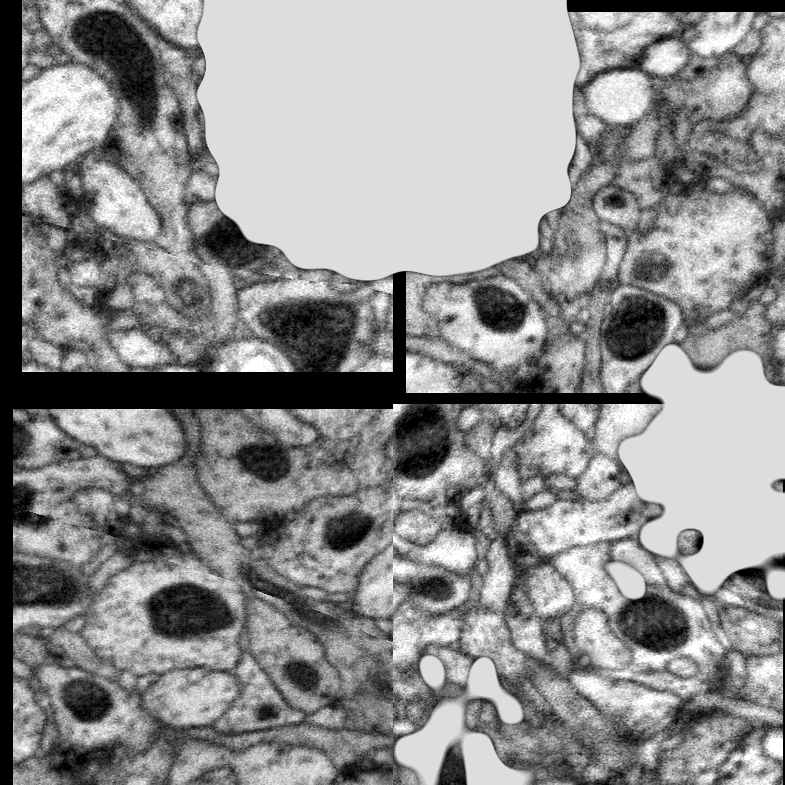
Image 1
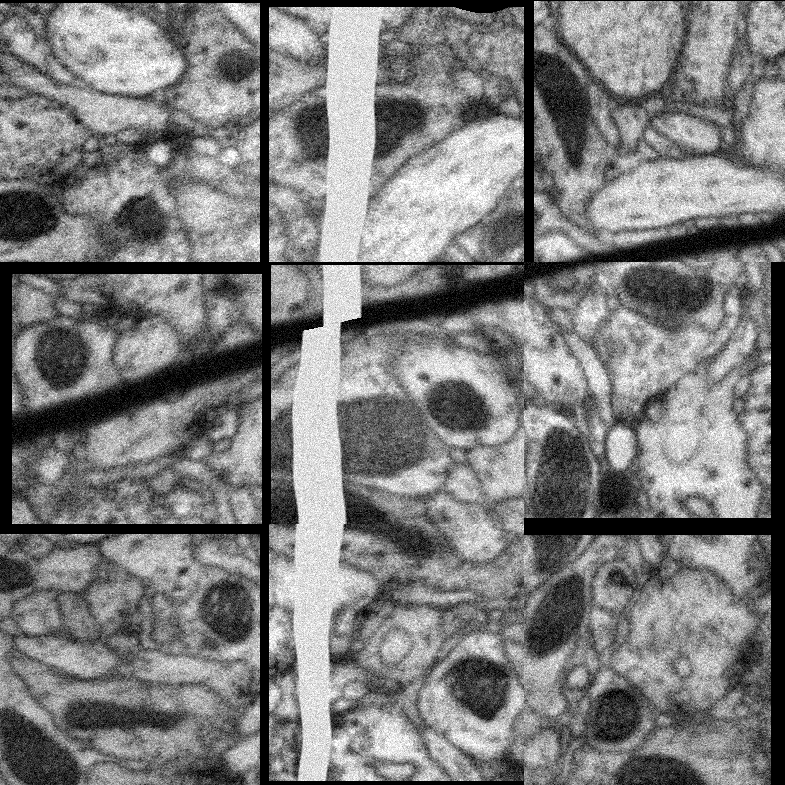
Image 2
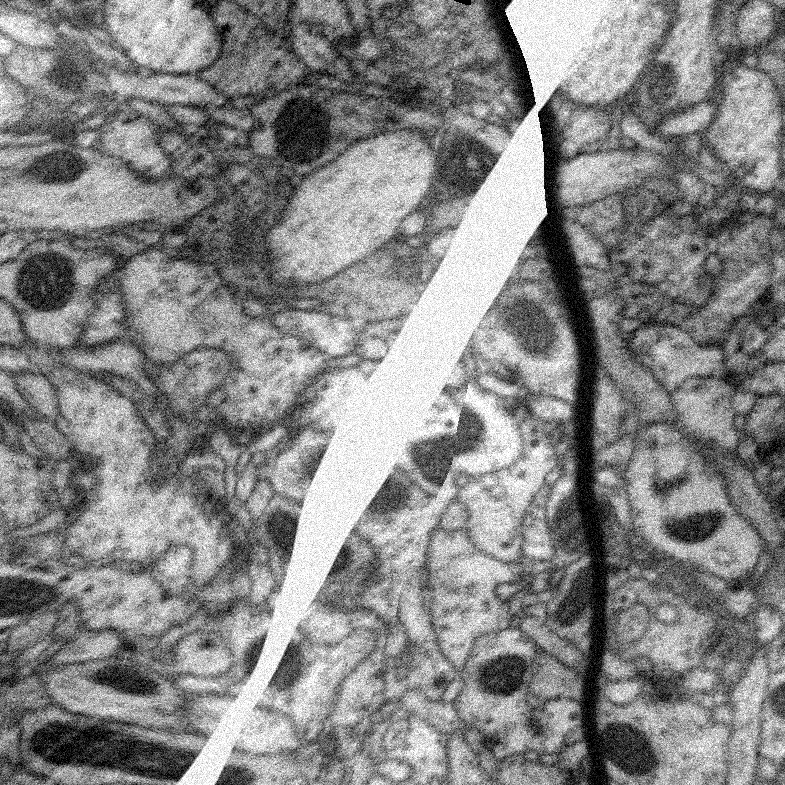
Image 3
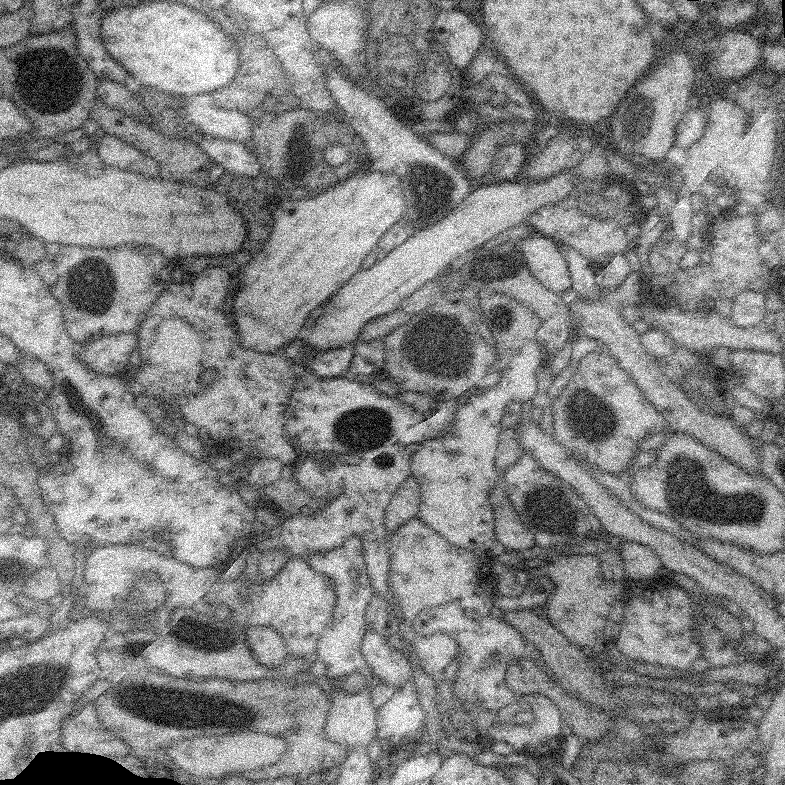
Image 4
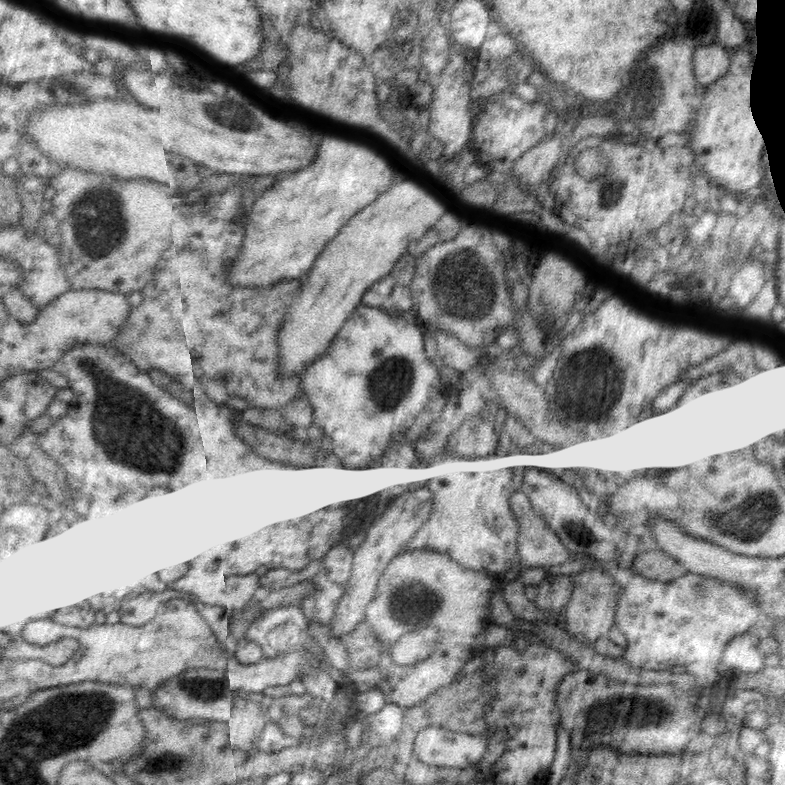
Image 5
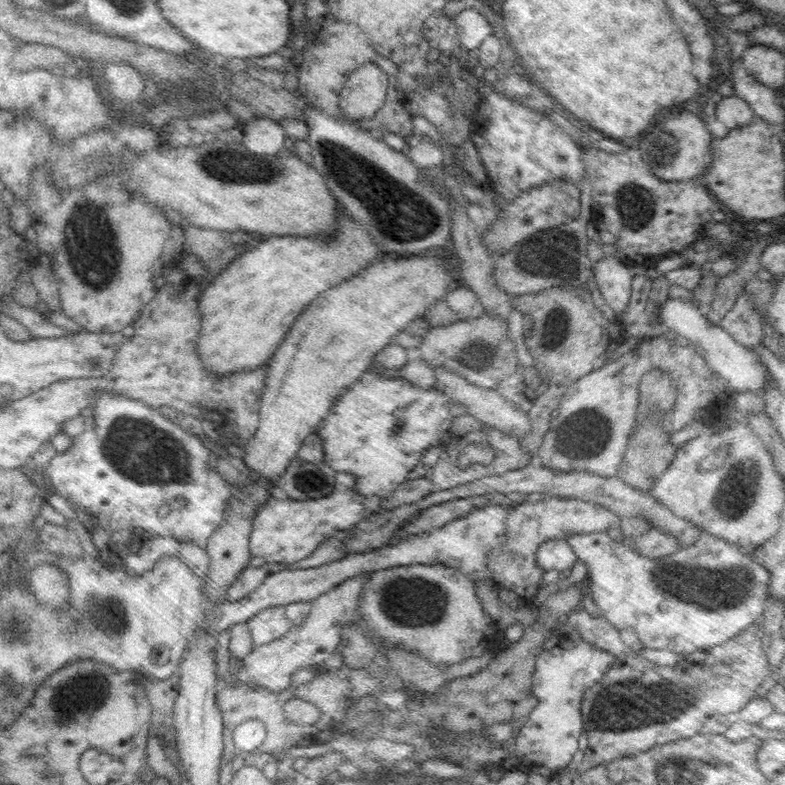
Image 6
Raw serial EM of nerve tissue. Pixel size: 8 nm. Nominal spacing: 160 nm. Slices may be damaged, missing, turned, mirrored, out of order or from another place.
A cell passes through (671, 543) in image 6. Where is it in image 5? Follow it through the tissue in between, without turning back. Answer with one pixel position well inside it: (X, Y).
(655, 566)

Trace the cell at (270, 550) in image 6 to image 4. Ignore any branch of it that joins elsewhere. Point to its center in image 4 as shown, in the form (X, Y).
(120, 481)

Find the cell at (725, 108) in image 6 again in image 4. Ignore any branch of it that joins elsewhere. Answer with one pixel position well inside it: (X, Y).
(692, 128)

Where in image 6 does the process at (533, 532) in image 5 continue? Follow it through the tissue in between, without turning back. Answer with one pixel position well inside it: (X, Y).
(556, 554)

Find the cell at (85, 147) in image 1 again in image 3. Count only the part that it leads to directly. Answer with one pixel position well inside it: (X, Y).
(346, 211)

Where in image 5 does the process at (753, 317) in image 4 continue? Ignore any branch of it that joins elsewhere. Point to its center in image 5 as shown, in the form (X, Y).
(747, 281)

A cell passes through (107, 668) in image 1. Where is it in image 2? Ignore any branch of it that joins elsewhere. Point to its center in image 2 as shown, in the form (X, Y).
(32, 306)

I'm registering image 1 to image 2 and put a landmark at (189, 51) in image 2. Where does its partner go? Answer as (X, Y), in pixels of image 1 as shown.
(217, 443)

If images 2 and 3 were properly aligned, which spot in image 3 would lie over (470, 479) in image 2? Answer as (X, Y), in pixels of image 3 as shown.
(466, 504)

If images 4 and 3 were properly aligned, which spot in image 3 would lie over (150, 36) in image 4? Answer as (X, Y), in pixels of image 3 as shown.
(164, 20)

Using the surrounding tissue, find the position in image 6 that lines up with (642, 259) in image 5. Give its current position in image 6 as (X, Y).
(667, 260)

